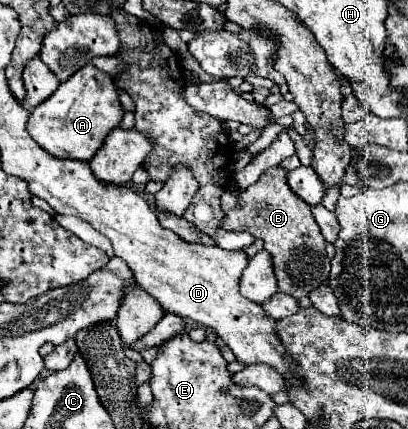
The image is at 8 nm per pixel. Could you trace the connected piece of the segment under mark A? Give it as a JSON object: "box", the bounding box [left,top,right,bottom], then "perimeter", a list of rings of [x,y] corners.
{"box":[27,64,123,162],"perimeter":[[[85,64],[69,80],[61,82],[55,94],[31,110],[27,132],[55,158],[89,162],[89,158],[93,158],[93,154],[101,148],[109,130],[119,126],[121,116],[123,106],[119,104],[113,80],[107,74],[101,74],[93,64]]]}

